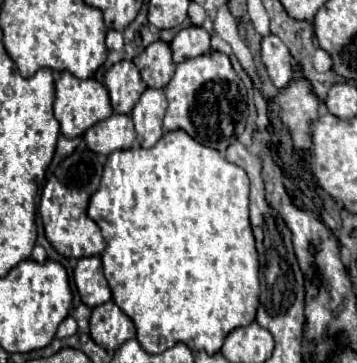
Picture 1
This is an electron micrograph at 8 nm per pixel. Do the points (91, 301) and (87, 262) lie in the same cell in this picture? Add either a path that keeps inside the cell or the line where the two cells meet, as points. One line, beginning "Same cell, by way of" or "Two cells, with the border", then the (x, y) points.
Same cell, by way of (86, 299), (78, 270)

